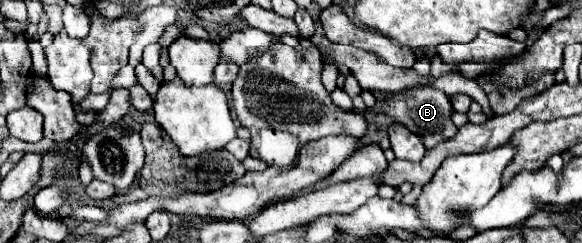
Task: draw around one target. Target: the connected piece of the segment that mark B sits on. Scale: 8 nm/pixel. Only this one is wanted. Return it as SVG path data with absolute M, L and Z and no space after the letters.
M424 88L424 90L394 94L392 98L394 98L394 102L390 98L386 98L386 108L384 108L386 114L392 116L402 126L406 126L410 132L418 134L424 140L426 148L432 148L432 146L452 138L458 132L458 128L450 120L452 104L450 104L450 100L448 100L448 96L444 92L434 90L434 88Z

